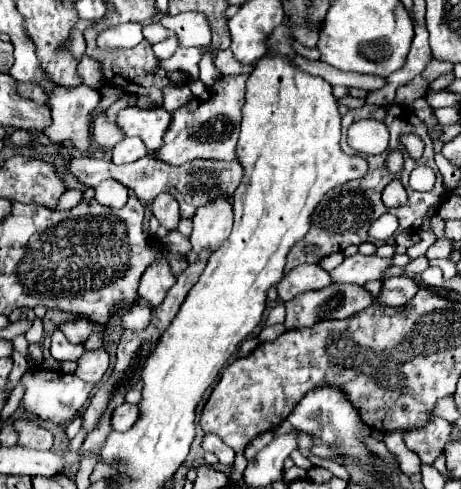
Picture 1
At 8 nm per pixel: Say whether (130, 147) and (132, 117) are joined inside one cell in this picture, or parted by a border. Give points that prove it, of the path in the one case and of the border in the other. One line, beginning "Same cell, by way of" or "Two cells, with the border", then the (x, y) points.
Two cells, with the border (125, 137), (140, 137), (140, 139), (144, 142), (146, 149), (148, 149), (150, 153)

